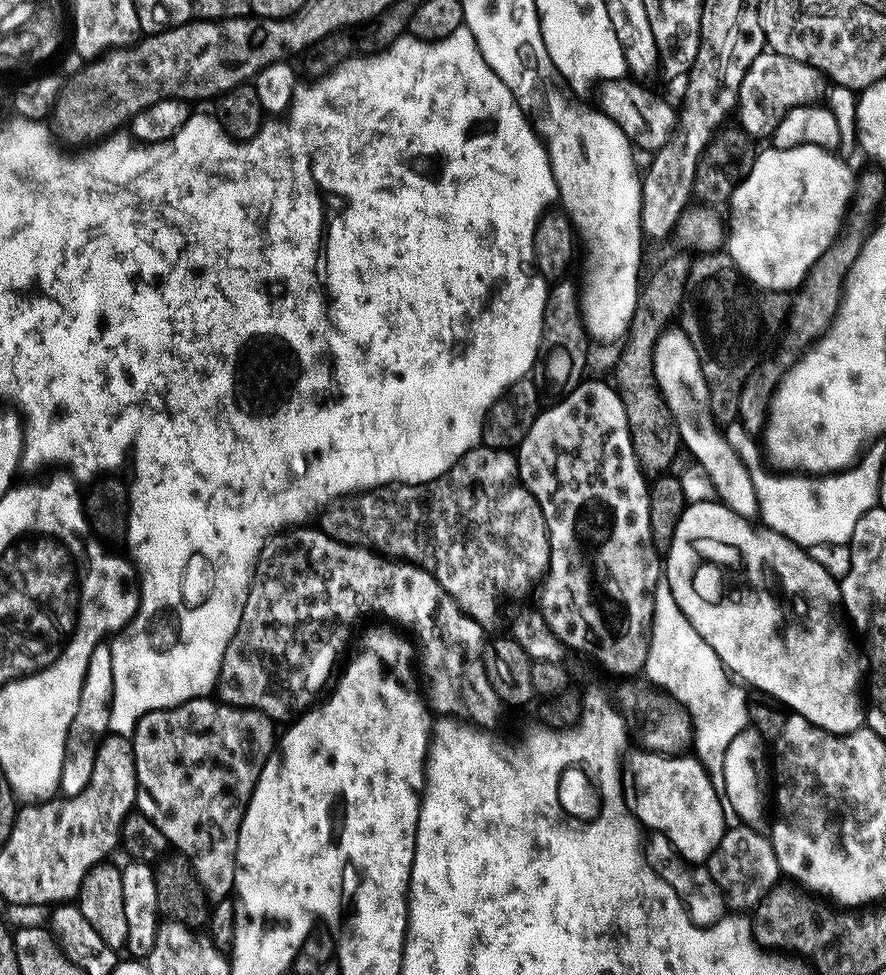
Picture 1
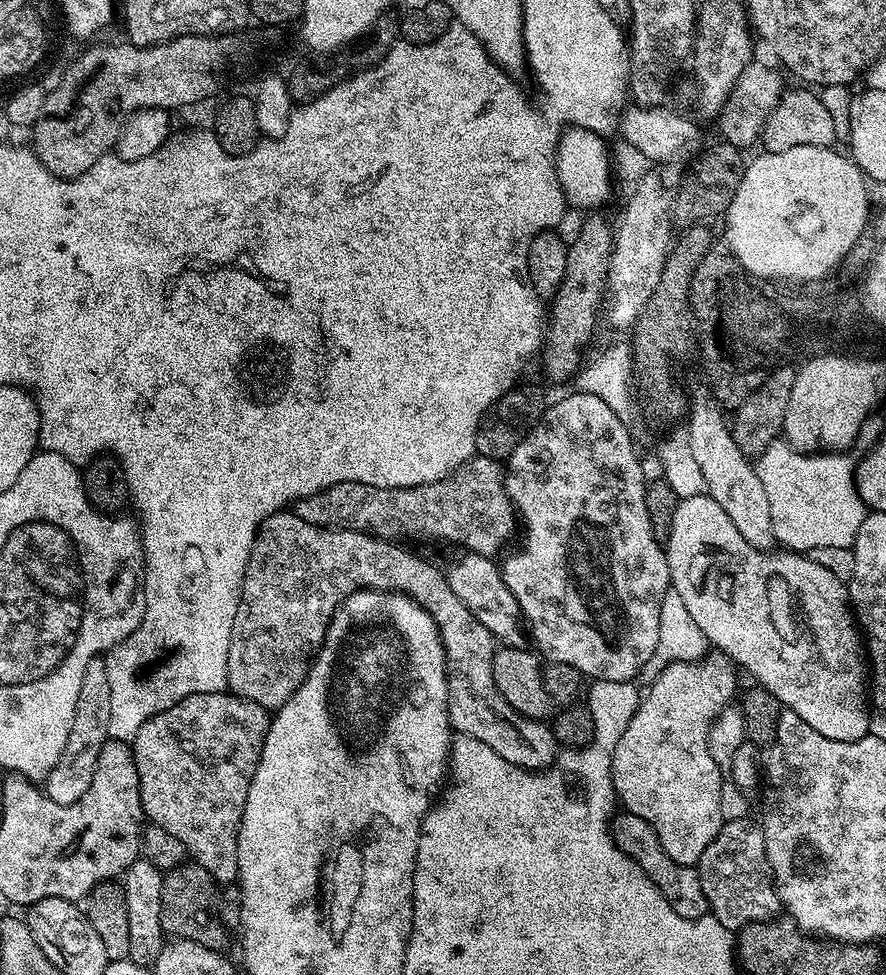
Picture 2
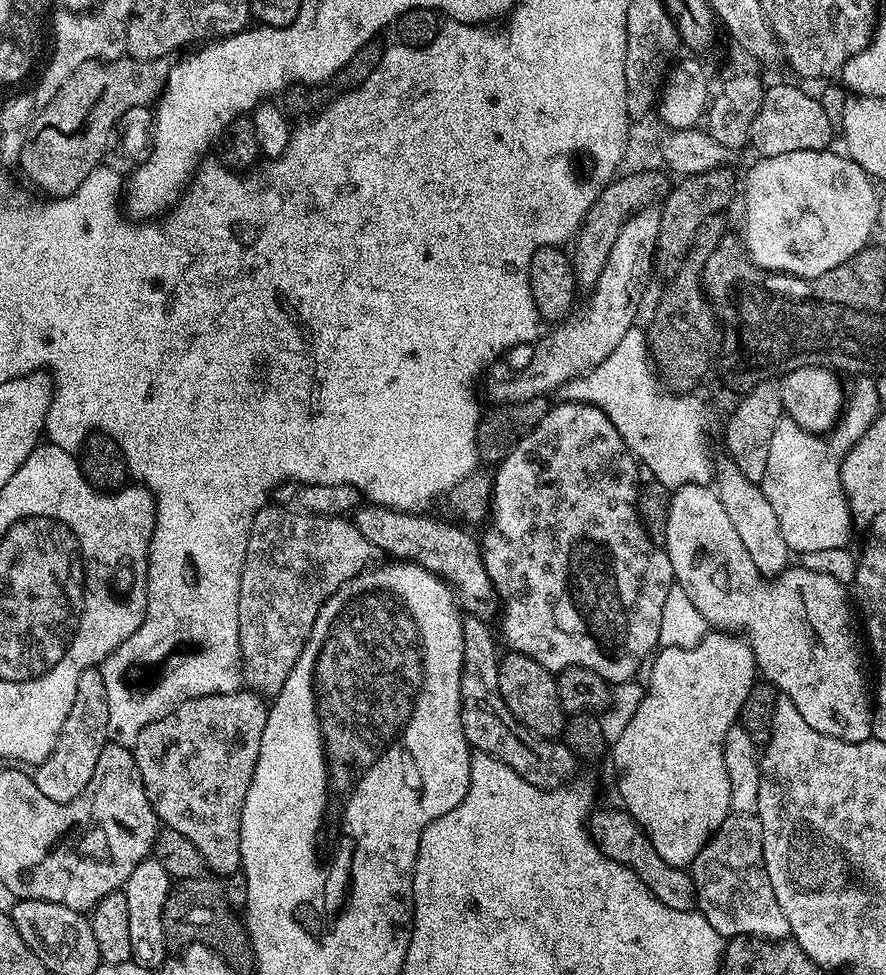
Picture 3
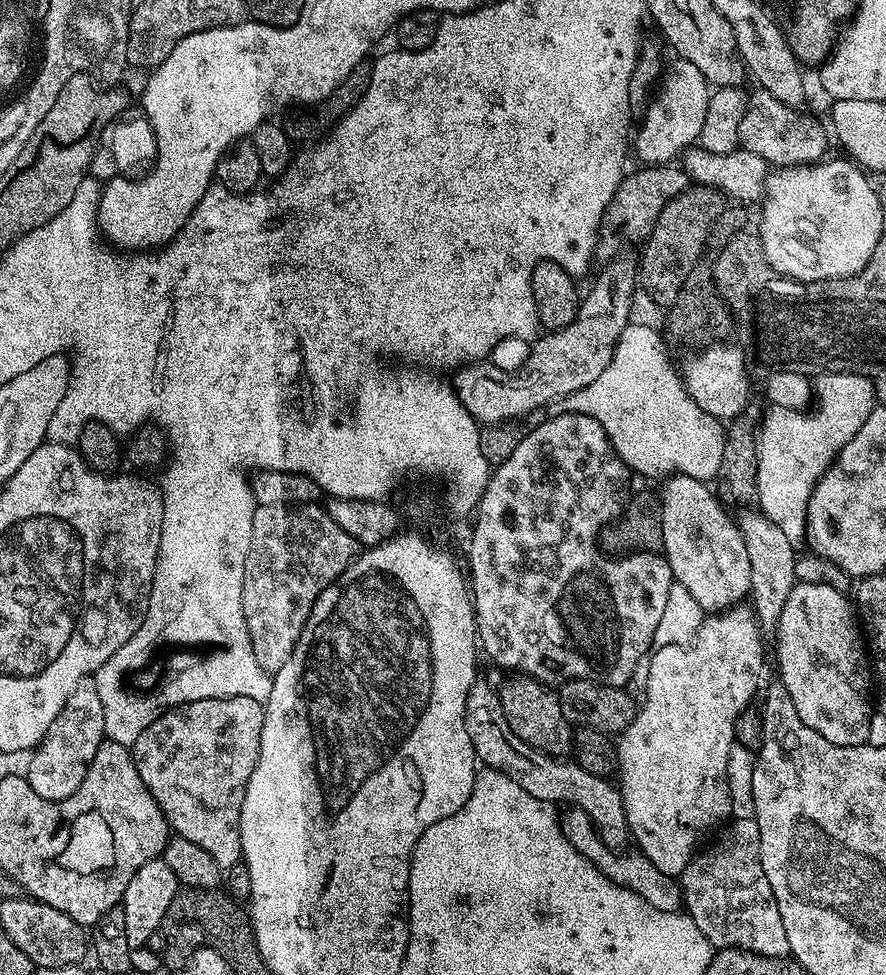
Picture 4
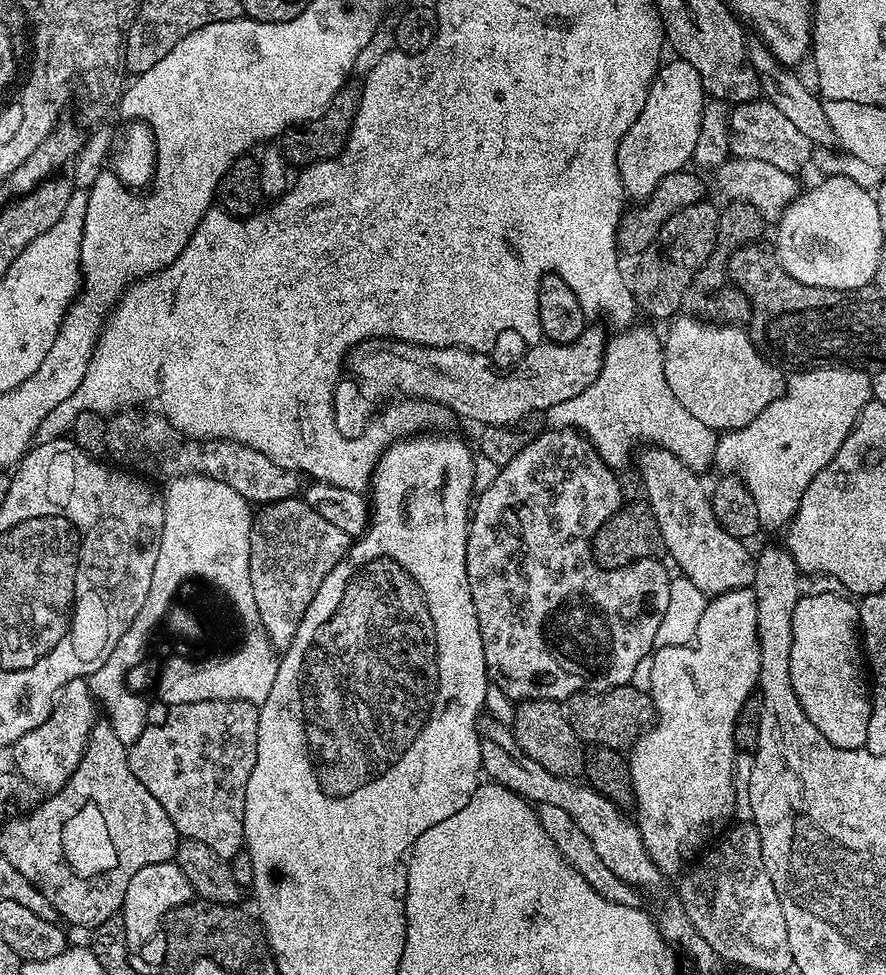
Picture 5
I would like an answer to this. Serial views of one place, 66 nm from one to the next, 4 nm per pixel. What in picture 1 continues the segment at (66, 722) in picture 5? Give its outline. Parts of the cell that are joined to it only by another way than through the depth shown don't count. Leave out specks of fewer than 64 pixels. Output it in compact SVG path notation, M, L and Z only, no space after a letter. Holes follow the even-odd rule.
M108 642L97 644L86 662L86 678L82 678L82 692L78 694L78 706L74 710L74 722L70 722L68 731L68 753L62 766L60 792L65 797L77 796L88 783L94 768L96 745L108 732L108 723L112 713L112 691L114 690L114 658L112 645Z

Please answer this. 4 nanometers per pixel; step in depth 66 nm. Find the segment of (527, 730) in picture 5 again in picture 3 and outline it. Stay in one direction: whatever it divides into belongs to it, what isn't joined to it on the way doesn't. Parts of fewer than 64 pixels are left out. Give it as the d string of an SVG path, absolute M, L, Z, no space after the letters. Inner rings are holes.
M509 651L507 655L499 657L498 690L516 721L523 728L529 728L534 735L542 736L546 740L555 741L563 737L566 710L560 705L556 676L526 654Z

